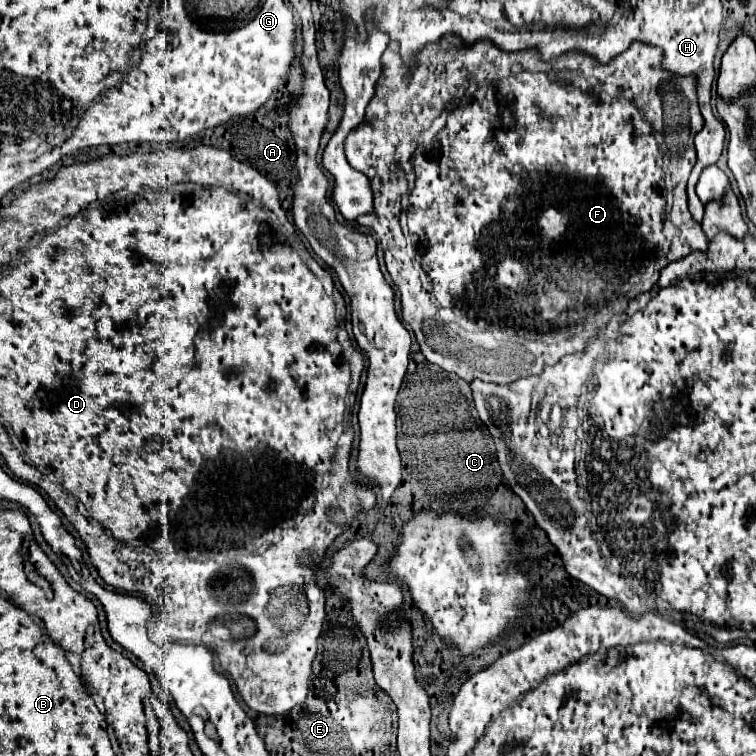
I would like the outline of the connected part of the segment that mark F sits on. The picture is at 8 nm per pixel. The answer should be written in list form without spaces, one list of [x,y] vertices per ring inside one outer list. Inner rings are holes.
[[[449,34],[449,36],[443,36],[441,42],[429,44],[419,52],[419,66],[415,70],[415,78],[413,74],[409,76],[407,66],[403,66],[399,58],[397,42],[389,42],[381,62],[383,62],[383,72],[375,86],[375,96],[367,106],[365,122],[347,136],[345,152],[347,152],[349,164],[369,176],[373,196],[375,196],[373,212],[359,216],[357,222],[361,226],[367,226],[371,232],[379,234],[379,240],[385,252],[387,270],[401,292],[403,320],[415,332],[417,342],[421,346],[421,354],[429,362],[441,366],[447,372],[457,374],[467,382],[471,382],[473,378],[479,378],[485,382],[505,384],[521,376],[533,376],[533,374],[539,374],[547,364],[557,364],[563,356],[581,350],[591,338],[597,336],[597,330],[603,328],[613,314],[621,314],[627,308],[627,302],[631,298],[653,288],[653,284],[659,278],[657,270],[671,262],[669,252],[665,250],[665,236],[663,236],[663,214],[667,210],[667,200],[675,200],[673,186],[679,184],[679,176],[687,174],[687,170],[673,170],[677,174],[671,174],[661,166],[663,158],[661,158],[661,150],[657,150],[657,142],[653,134],[655,132],[665,134],[665,142],[671,140],[671,146],[675,148],[675,152],[671,150],[671,154],[673,156],[677,154],[677,158],[673,158],[675,162],[679,160],[679,164],[685,164],[685,160],[689,158],[695,160],[695,156],[691,154],[691,150],[695,150],[693,136],[701,130],[703,118],[695,100],[693,76],[667,74],[665,70],[661,70],[661,50],[647,44],[639,44],[639,42],[627,48],[627,52],[619,54],[607,66],[599,66],[597,60],[579,52],[567,52],[551,62],[543,62],[533,50],[503,52],[495,48],[489,40],[479,40],[473,46],[465,46],[459,36]],[[443,116],[447,116],[445,124],[435,126],[435,118],[443,118]],[[547,208],[557,208],[561,214],[569,216],[567,230],[555,240],[545,240],[537,228],[537,218]],[[401,212],[407,214],[407,230],[409,230],[407,236],[403,236],[401,232],[401,224],[399,224]],[[417,246],[421,246],[421,270],[425,270],[425,288],[421,280],[415,280],[413,262],[417,262]],[[503,346],[507,348],[507,356],[481,356],[483,350],[495,350]]]

